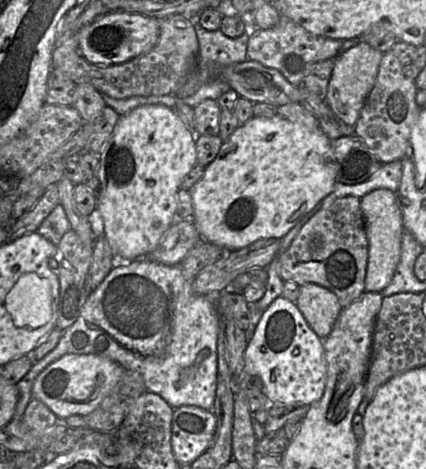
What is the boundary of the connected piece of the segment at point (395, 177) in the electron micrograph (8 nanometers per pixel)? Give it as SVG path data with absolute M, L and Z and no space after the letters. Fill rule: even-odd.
M395 160L390 163L383 163L378 171L362 183L349 185L336 182L333 191L302 219L304 219L306 224L317 212L330 206L338 198L356 196L361 199L375 189L389 189L397 192L402 178L402 169L402 160Z

